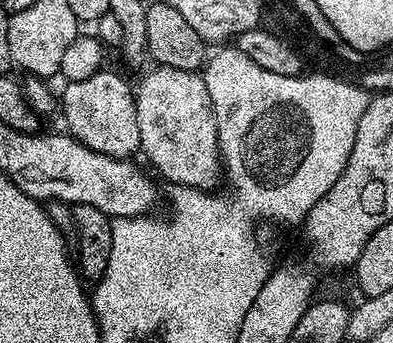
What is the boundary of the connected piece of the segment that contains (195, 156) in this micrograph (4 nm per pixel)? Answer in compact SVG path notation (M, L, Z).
M158 65L153 67L142 77L142 82L136 85L134 102L136 103L136 123L140 123L140 143L142 144L141 152L150 156L150 161L171 181L171 186L177 187L187 185L189 189L200 189L210 191L215 188L214 176L223 172L222 159L218 155L218 128L216 127L216 119L214 118L214 108L212 107L212 99L208 95L208 87L204 83L204 79L193 69L177 69L176 67L168 67L167 65Z

